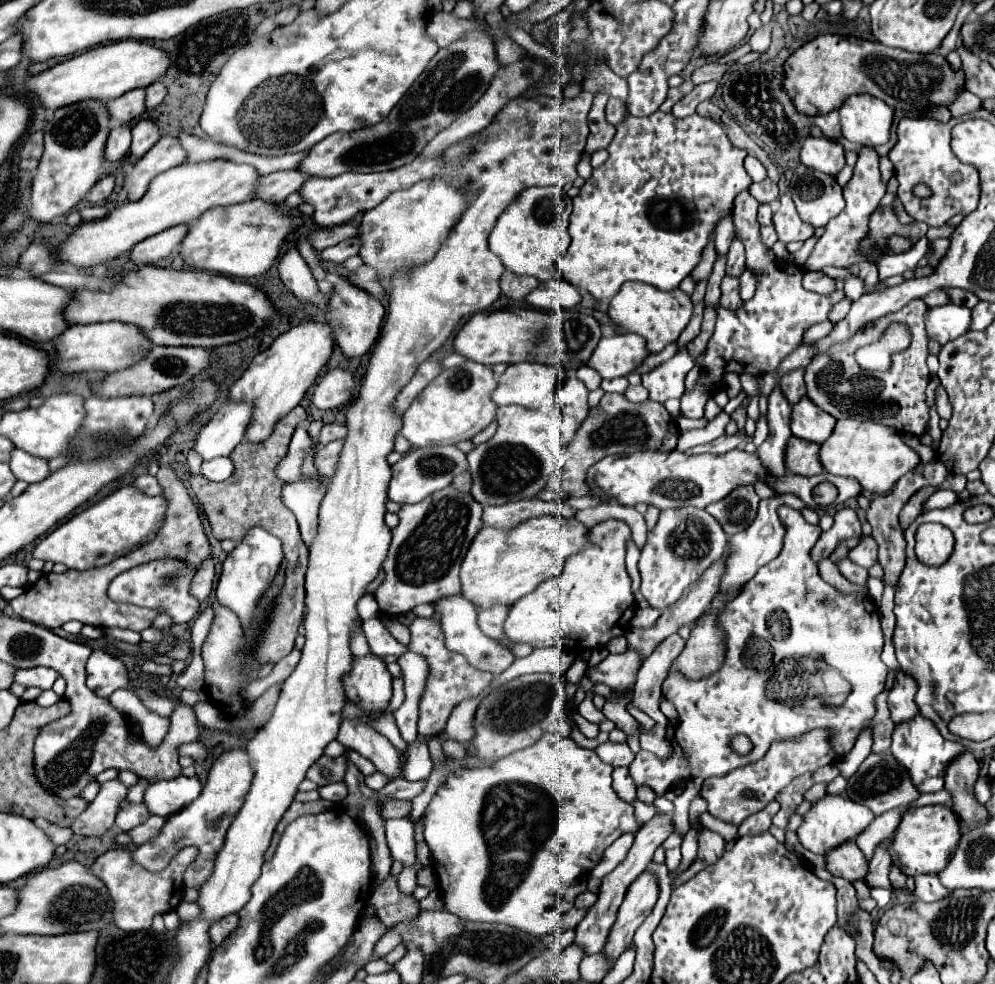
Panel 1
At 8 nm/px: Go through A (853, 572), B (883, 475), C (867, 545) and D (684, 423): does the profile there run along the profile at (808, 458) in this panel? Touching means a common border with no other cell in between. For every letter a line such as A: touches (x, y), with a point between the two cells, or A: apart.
A: apart
B: touches (819, 458)
C: apart
D: apart

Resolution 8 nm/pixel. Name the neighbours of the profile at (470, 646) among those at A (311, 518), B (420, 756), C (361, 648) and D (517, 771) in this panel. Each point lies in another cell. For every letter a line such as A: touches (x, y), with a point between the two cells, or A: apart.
A: apart
B: apart
C: apart
D: apart

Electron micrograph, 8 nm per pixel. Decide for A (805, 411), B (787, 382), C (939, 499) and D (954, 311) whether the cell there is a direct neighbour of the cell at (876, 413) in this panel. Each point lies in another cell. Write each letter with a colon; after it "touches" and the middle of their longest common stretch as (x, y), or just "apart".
A: touches (820, 407)
B: touches (804, 381)
C: apart
D: touches (924, 323)

